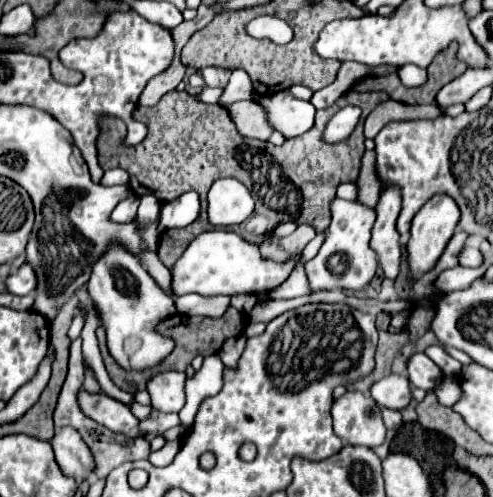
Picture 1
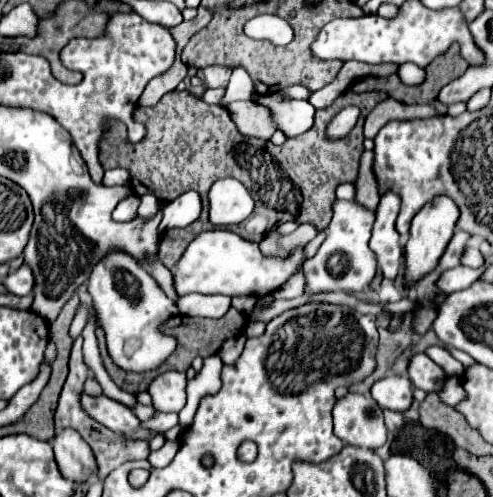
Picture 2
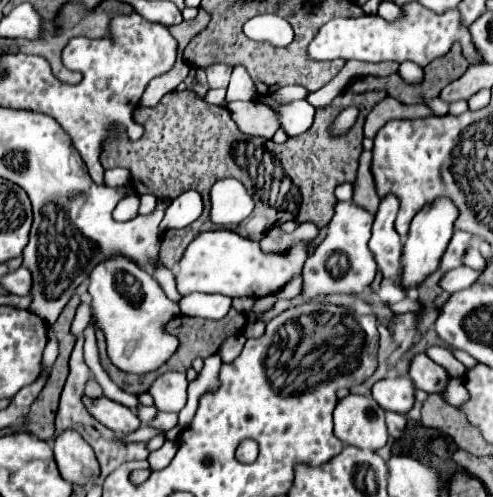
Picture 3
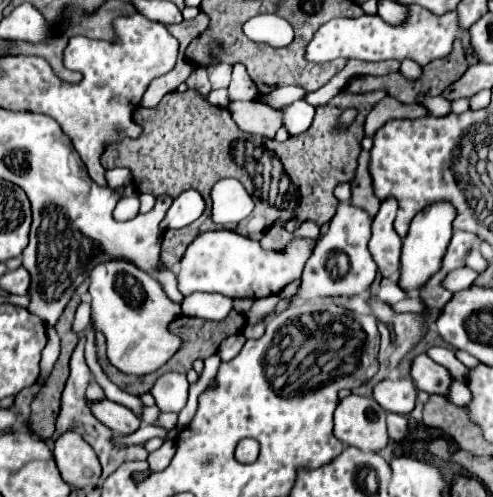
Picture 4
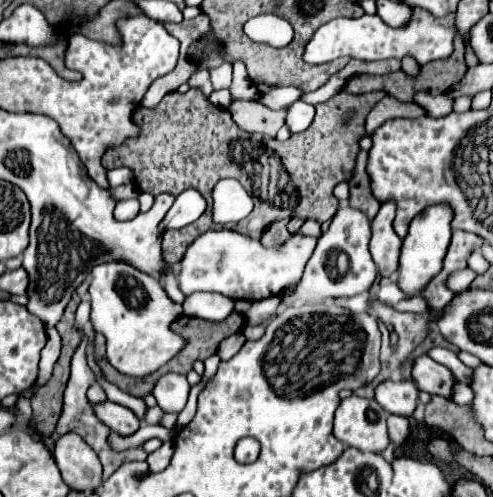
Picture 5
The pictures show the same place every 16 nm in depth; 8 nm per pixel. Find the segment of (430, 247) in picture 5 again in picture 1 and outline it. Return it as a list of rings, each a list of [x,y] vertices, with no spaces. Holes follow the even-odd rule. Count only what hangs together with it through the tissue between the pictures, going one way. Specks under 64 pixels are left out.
[[[436,194],[432,200],[424,204],[424,208],[418,210],[418,214],[412,220],[412,230],[410,230],[410,240],[408,240],[408,266],[410,266],[410,276],[424,274],[434,268],[436,260],[442,256],[448,240],[454,234],[454,228],[460,222],[460,208],[456,202],[446,196],[446,194]]]

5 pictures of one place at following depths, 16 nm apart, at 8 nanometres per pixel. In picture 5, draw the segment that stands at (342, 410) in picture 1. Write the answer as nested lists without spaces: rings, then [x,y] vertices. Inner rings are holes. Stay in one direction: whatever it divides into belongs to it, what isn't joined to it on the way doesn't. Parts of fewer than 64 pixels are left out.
[[[350,396],[340,402],[334,414],[334,434],[346,446],[362,452],[380,452],[388,446],[388,414],[376,400]]]

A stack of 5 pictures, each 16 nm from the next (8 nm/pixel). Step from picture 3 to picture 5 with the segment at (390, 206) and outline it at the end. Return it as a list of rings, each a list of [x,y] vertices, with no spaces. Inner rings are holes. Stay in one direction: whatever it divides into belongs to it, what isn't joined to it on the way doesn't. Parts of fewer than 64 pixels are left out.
[[[388,200],[380,206],[376,218],[372,220],[372,240],[370,240],[370,252],[378,266],[378,272],[382,276],[394,276],[398,270],[398,256],[402,240],[392,228],[396,216],[396,202]]]

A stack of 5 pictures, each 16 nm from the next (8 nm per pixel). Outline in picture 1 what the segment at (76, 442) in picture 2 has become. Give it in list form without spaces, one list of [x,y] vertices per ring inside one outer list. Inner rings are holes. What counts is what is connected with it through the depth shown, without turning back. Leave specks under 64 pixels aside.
[[[64,426],[56,430],[50,444],[56,462],[66,476],[84,480],[92,472],[92,454],[84,448],[84,440],[80,440],[80,434],[74,428]]]

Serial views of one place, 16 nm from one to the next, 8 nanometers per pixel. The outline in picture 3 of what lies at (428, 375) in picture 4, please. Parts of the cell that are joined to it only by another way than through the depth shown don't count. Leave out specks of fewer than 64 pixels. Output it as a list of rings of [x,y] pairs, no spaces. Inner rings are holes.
[[[416,354],[410,362],[410,380],[414,382],[416,388],[424,392],[442,392],[448,384],[448,374],[444,368],[440,368],[436,362],[432,362],[426,354]]]

